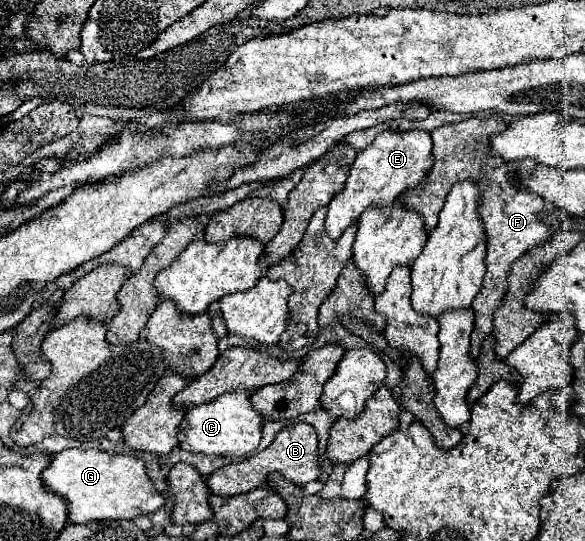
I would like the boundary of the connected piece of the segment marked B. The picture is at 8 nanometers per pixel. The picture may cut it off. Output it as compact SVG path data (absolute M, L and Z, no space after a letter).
M292 423L292 425L286 425L276 435L276 439L272 441L270 447L266 447L264 451L250 455L246 459L238 459L234 463L228 463L222 469L216 469L216 473L212 473L206 483L208 483L210 491L216 495L240 495L240 493L248 493L252 489L262 487L266 483L266 477L270 473L278 471L288 481L304 487L306 483L320 477L320 463L318 463L316 455L318 455L316 429L310 423Z

